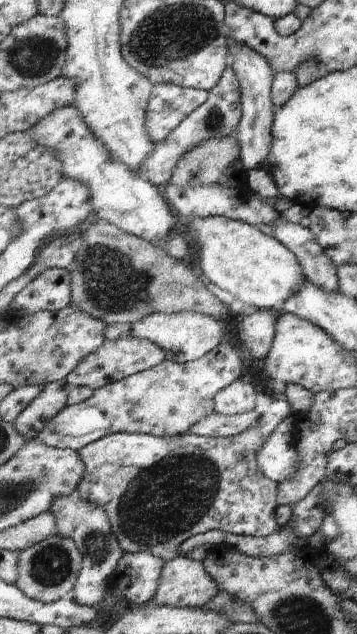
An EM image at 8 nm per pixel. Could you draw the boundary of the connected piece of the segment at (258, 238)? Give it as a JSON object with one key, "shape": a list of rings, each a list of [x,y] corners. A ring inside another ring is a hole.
{"shape":[[[225,216],[186,218],[186,222],[191,237],[195,239],[199,246],[197,248],[199,265],[207,281],[227,291],[235,299],[254,305],[259,310],[281,311],[282,306],[288,299],[304,286],[307,277],[300,261],[293,251],[275,236],[266,235],[250,223],[226,218]]]}

